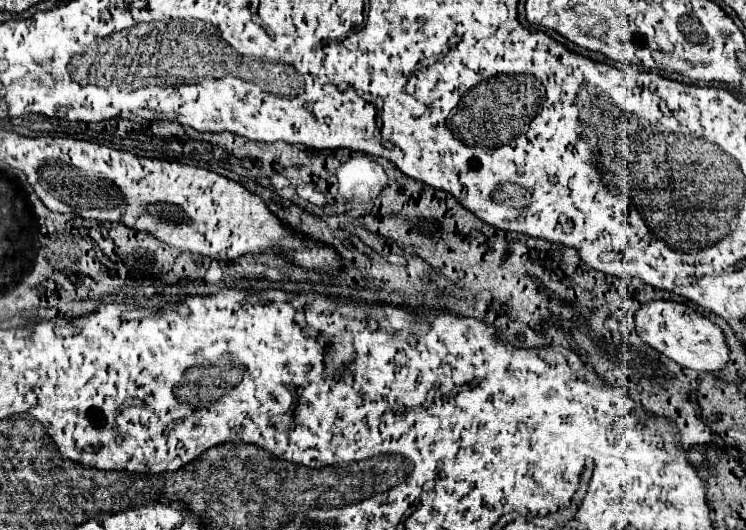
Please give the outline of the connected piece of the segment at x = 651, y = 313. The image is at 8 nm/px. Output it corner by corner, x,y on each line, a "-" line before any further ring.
666,299
644,303
635,313
635,325
642,341
646,341
650,347
658,349
682,367
690,367
702,373
718,373
730,361
730,347
722,329
686,303

